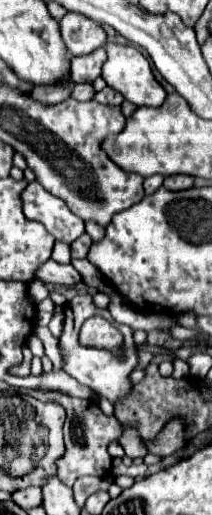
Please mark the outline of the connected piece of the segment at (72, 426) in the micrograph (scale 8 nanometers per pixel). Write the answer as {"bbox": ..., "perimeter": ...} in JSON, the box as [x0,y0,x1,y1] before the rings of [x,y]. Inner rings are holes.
{"bbox":[32,393,124,486],"perimeter":[[[32,393],[32,396],[42,402],[58,402],[66,411],[66,424],[64,424],[64,444],[66,444],[66,452],[56,460],[56,468],[58,468],[58,478],[66,484],[72,486],[76,478],[92,474],[92,476],[106,476],[112,468],[112,458],[108,454],[108,444],[116,438],[120,438],[120,434],[124,434],[124,426],[114,418],[114,416],[106,416],[96,402],[92,400],[84,400],[84,398],[72,398],[72,396],[64,396],[64,394],[39,394]]]}

